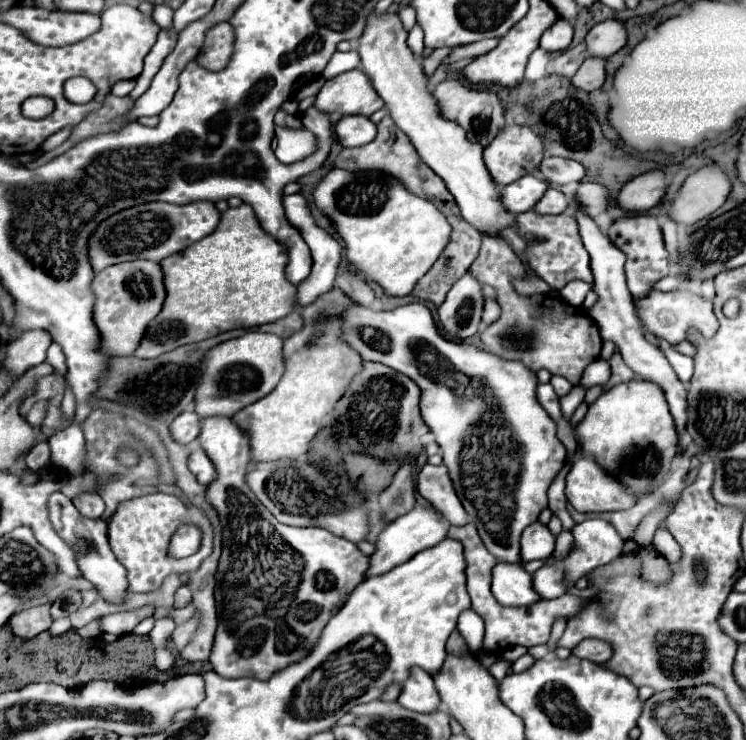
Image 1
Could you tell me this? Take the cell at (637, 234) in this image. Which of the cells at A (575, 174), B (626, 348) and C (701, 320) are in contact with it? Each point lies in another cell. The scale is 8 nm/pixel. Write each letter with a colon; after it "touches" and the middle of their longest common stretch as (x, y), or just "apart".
A: apart
B: touches (624, 263)
C: touches (642, 296)

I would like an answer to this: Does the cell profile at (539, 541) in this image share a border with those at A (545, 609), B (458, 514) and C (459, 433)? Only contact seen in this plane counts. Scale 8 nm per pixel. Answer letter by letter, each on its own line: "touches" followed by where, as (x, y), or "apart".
A: apart
B: apart
C: touches (520, 537)

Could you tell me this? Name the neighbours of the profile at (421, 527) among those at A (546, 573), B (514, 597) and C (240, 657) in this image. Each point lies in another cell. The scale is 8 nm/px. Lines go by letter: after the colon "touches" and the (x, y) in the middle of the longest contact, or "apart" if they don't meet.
A: apart
B: apart
C: touches (368, 567)

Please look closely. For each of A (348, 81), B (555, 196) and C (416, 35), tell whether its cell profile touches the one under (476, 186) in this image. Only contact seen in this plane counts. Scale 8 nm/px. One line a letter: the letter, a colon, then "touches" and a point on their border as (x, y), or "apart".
A: touches (373, 86)
B: apart
C: touches (411, 47)

